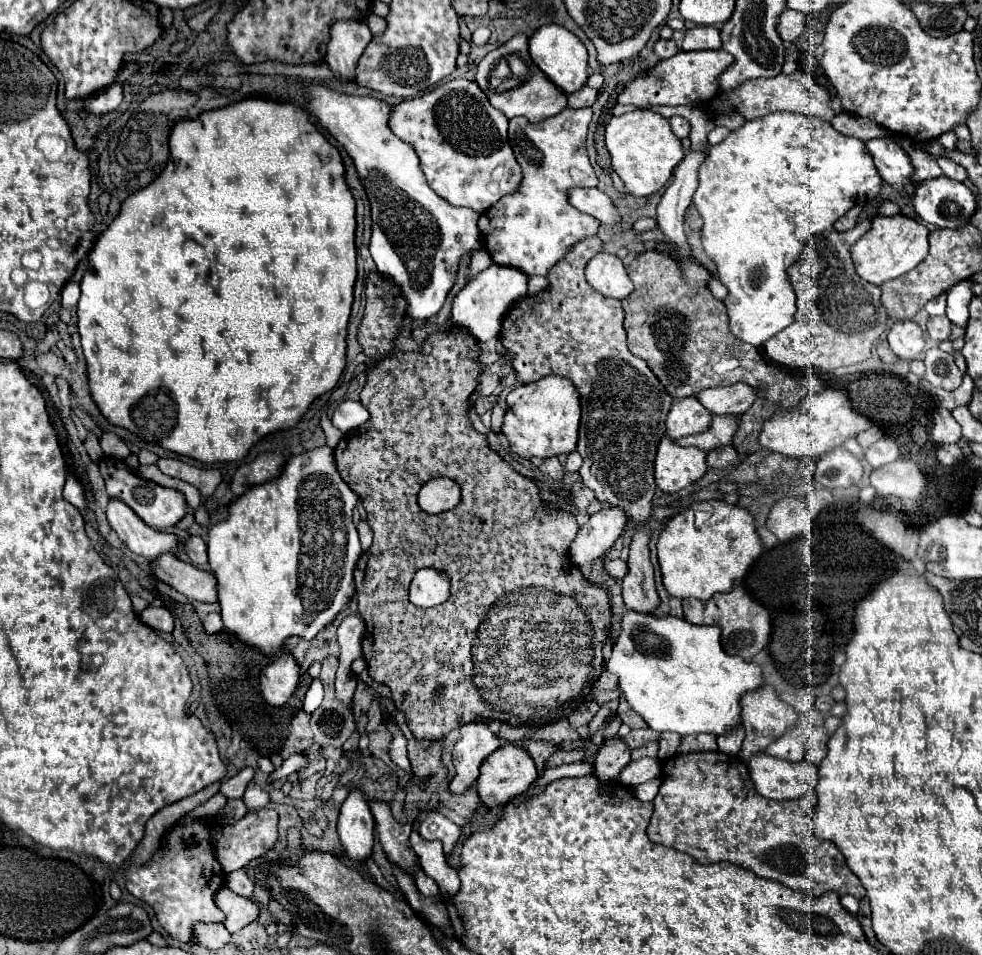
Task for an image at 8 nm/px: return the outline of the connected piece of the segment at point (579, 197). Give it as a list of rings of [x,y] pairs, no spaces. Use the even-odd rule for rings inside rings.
[[[582,187],[570,189],[568,201],[578,211],[596,217],[604,225],[616,225],[620,221],[620,215],[612,205],[612,199],[598,189],[582,189]]]

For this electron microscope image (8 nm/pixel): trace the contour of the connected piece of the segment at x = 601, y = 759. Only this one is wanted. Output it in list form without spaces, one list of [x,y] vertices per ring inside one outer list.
[[[618,737],[606,739],[594,761],[594,775],[598,777],[598,781],[604,783],[604,789],[608,789],[612,783],[616,783],[620,779],[620,771],[628,763],[630,763],[628,745],[624,741],[620,741]]]

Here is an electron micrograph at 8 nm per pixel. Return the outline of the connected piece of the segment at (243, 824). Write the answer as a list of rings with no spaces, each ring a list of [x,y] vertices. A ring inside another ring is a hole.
[[[260,809],[246,813],[232,825],[222,829],[222,837],[216,841],[216,857],[222,863],[226,873],[246,867],[252,859],[260,859],[266,851],[270,851],[278,841],[278,813],[274,809]]]

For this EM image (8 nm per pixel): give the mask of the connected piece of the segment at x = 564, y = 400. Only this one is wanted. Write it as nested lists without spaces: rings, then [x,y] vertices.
[[[550,375],[528,385],[520,385],[508,395],[506,401],[508,411],[504,417],[502,433],[508,437],[514,453],[524,459],[548,459],[560,453],[572,453],[576,449],[580,425],[580,393],[570,379]]]

